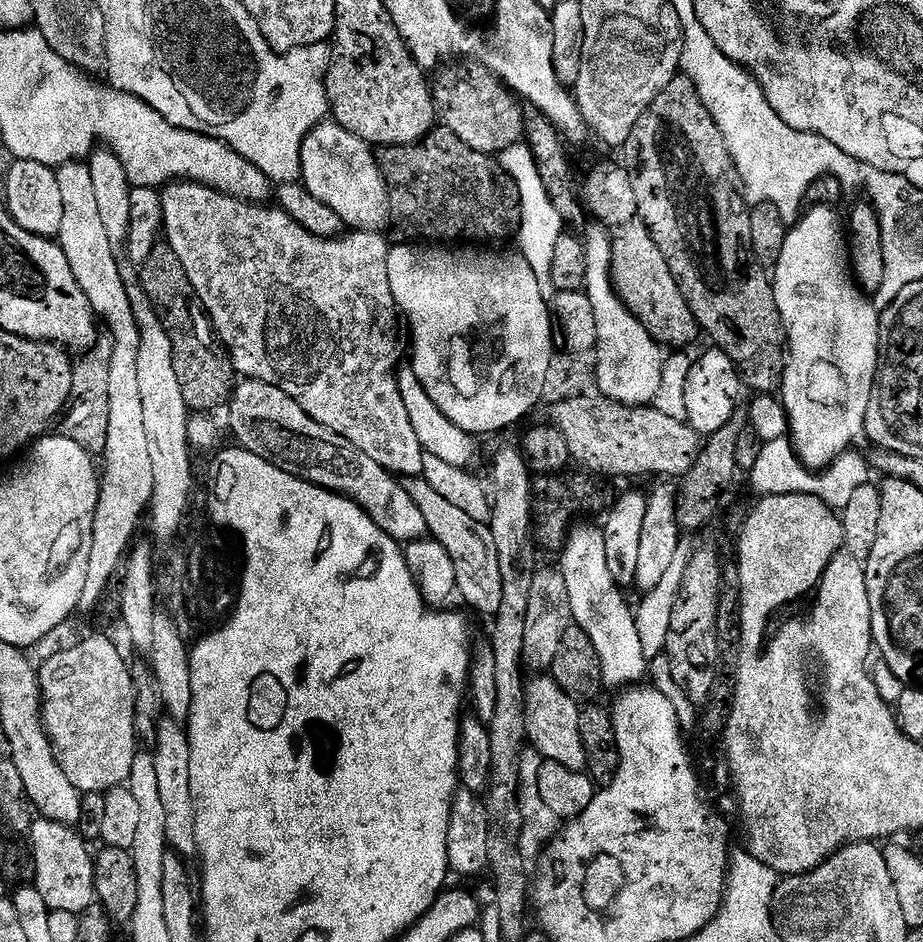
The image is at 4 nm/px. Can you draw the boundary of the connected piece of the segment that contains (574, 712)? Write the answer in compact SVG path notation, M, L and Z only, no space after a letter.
M544 674L532 679L527 681L524 690L528 744L536 748L545 760L553 760L558 762L558 766L566 766L575 772L585 771L588 759L582 746L582 730L578 730L581 705L570 699L551 675Z

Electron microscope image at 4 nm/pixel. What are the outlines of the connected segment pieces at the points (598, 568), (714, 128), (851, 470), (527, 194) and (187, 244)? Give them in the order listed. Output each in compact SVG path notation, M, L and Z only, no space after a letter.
M584 524L573 527L568 542L559 553L558 571L566 578L566 590L570 594L570 610L575 627L584 631L594 642L602 666L603 687L623 690L641 683L650 661L643 656L641 639L638 638L636 613L633 605L624 601L621 585L614 582L606 567L606 542L599 527Z
M683 74L673 76L670 86L666 86L666 90L662 90L662 94L658 94L658 98L654 98L654 102L646 110L646 114L642 114L642 118L638 118L638 126L634 126L630 138L626 138L626 142L622 145L622 152L624 152L624 160L622 159L623 167L627 168L632 174L634 198L638 202L638 214L642 218L646 230L650 230L654 242L658 242L658 250L662 250L662 258L666 258L666 266L670 266L670 270L676 276L678 286L694 314L699 331L703 335L705 332L716 343L713 345L732 359L737 372L740 373L741 381L747 387L749 384L753 388L751 390L753 393L779 393L782 388L782 377L786 363L784 323L778 314L778 302L774 302L774 290L772 289L769 273L757 262L756 255L752 252L752 243L750 242L750 208L742 195L740 175L736 169L734 158L730 154L730 146L726 146L726 138L722 138L722 130L718 130L718 122L714 122L710 110L706 110L702 98L689 76Z
M784 437L775 442L764 443L762 452L758 456L757 465L748 474L750 486L756 497L764 499L770 496L814 496L822 501L833 511L841 511L846 507L854 489L867 483L870 466L866 460L862 460L855 453L855 449L849 449L835 460L829 468L820 473L813 472L801 462L791 441Z
M521 142L510 146L506 151L499 153L498 162L507 172L509 178L518 186L520 195L520 230L518 233L518 251L521 256L530 262L530 270L538 278L538 290L546 298L555 297L557 290L554 282L550 282L550 262L554 259L554 242L565 231L566 222L558 214L552 199L546 194L546 186L542 186L542 178L538 174L538 166L534 154L528 148L527 143Z
M173 182L167 185L160 197L160 205L164 215L163 239L168 247L174 250L174 254L178 254L178 262L182 262L182 270L186 270L188 287L193 293L196 291L201 306L208 311L208 316L212 319L213 330L220 335L221 342L228 347L226 356L233 369L239 375L241 372L241 377L261 380L270 386L278 386L278 390L290 394L290 398L294 398L294 402L298 402L298 406L302 406L302 410L306 410L306 414L310 414L314 422L326 426L334 434L346 438L346 442L358 446L362 454L374 458L378 466L382 466L393 476L397 478L423 477L426 453L418 442L418 434L414 434L414 426L410 426L410 414L406 414L406 405L402 402L402 394L398 390L400 378L396 359L400 356L402 320L398 315L394 290L390 290L390 270L386 270L389 241L384 241L385 237L379 232L359 230L341 234L334 240L318 238L310 234L310 230L298 226L298 222L294 222L294 218L287 216L279 206L268 208L269 206L250 204L247 200L238 200L201 184Z

